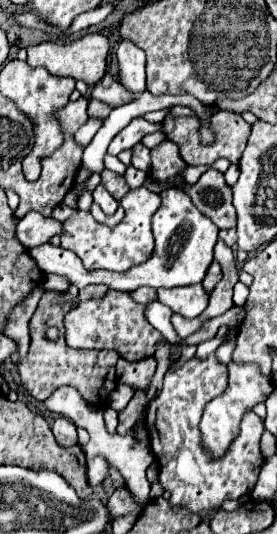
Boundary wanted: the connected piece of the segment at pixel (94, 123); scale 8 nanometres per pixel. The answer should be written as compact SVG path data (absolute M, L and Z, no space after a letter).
M89 118L79 130L77 130L77 144L83 144L83 146L87 146L91 140L93 140L93 136L95 136L95 132L101 128L101 124L103 124L103 120L101 118Z

